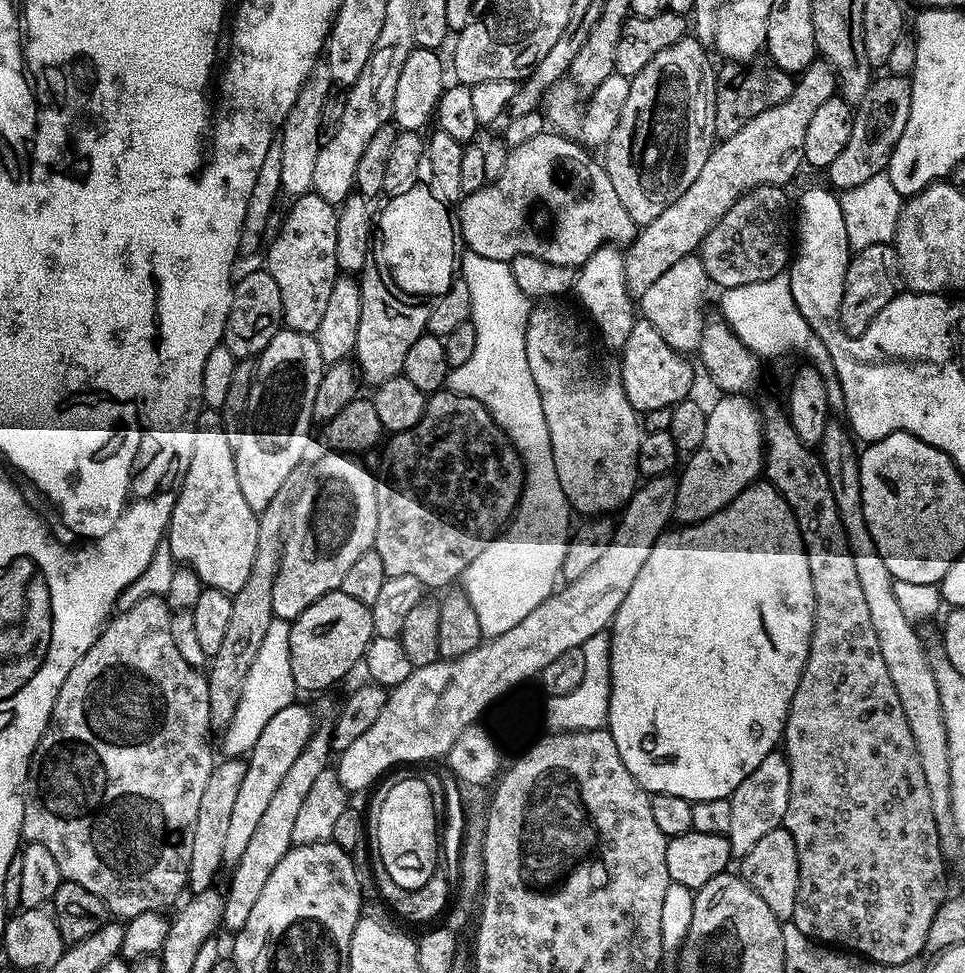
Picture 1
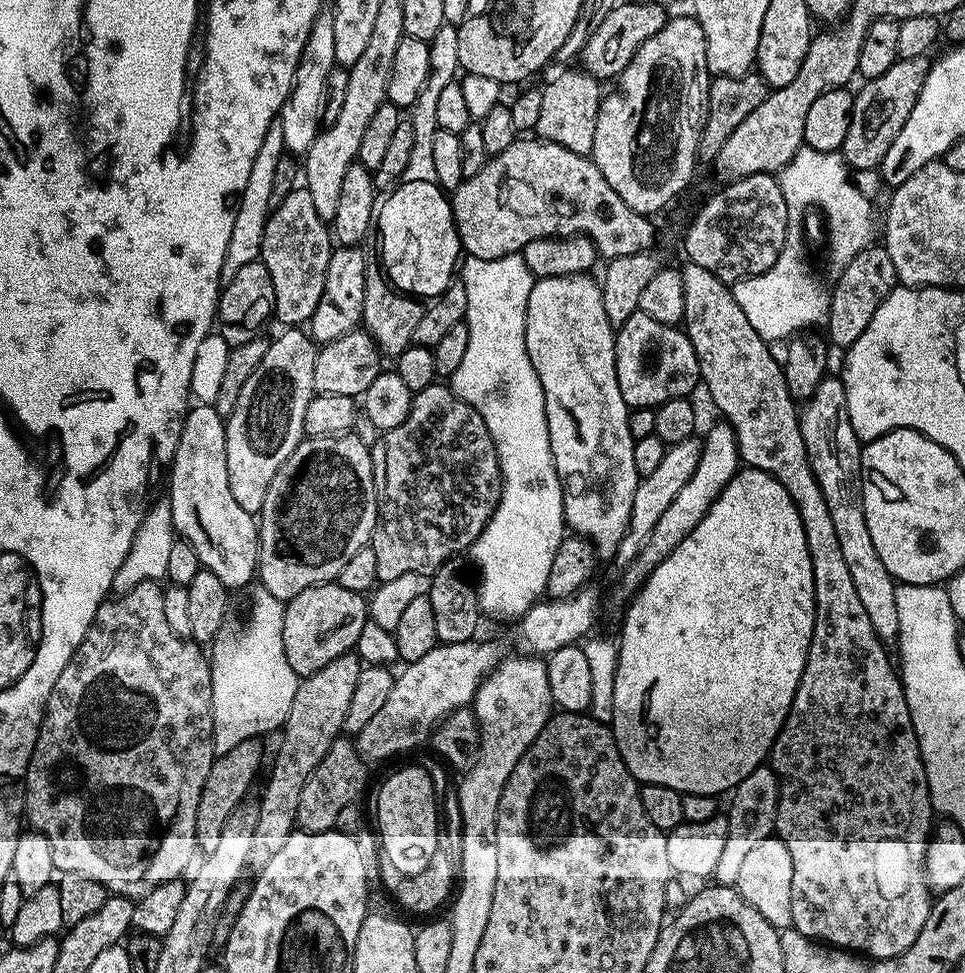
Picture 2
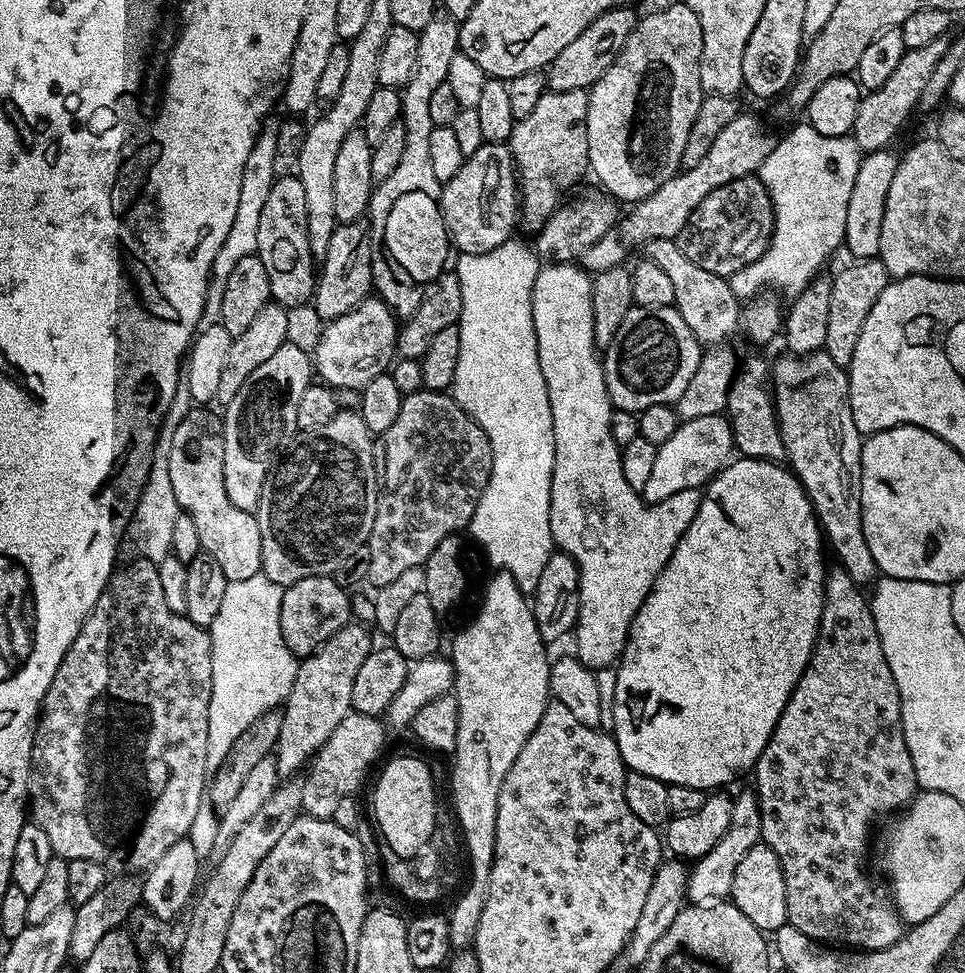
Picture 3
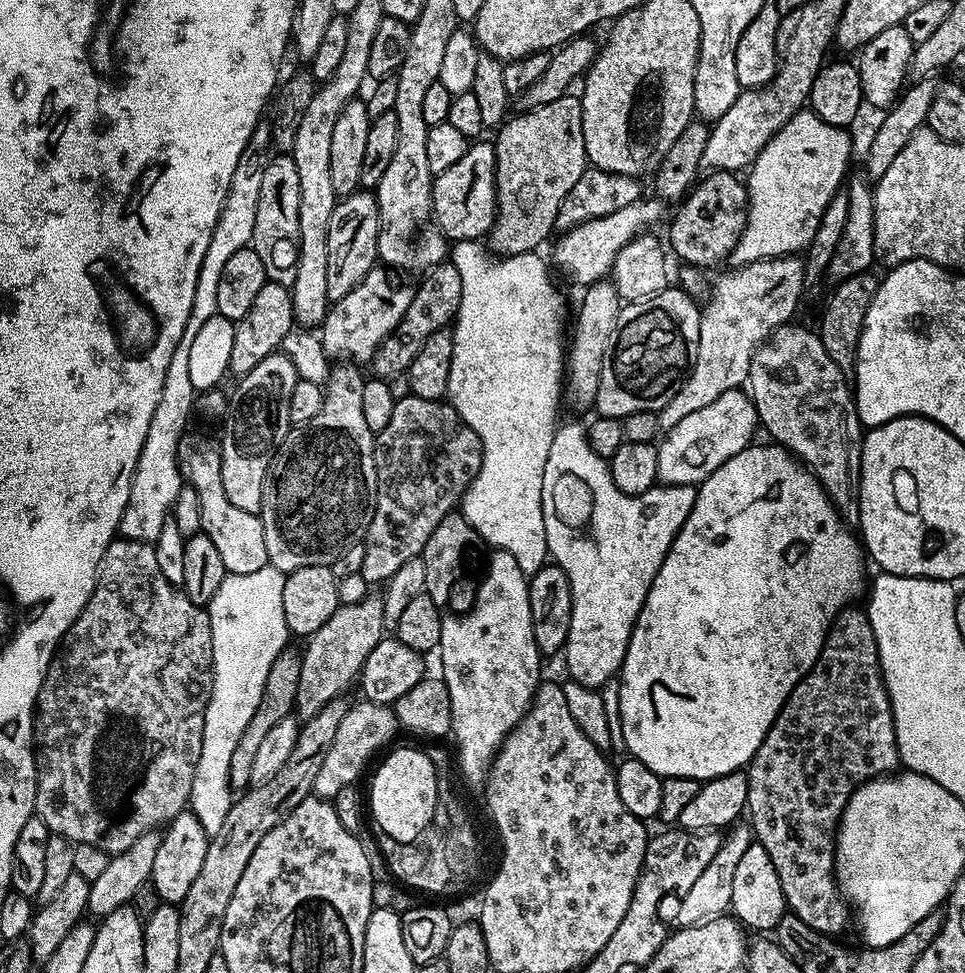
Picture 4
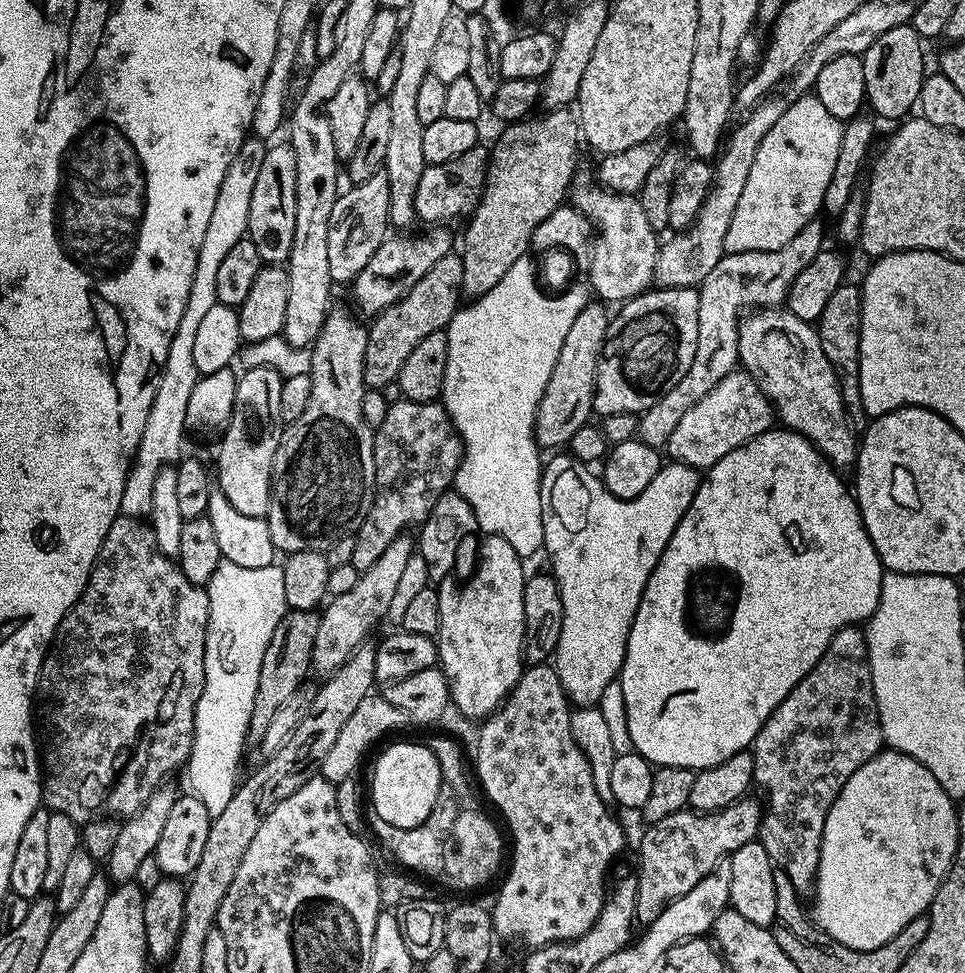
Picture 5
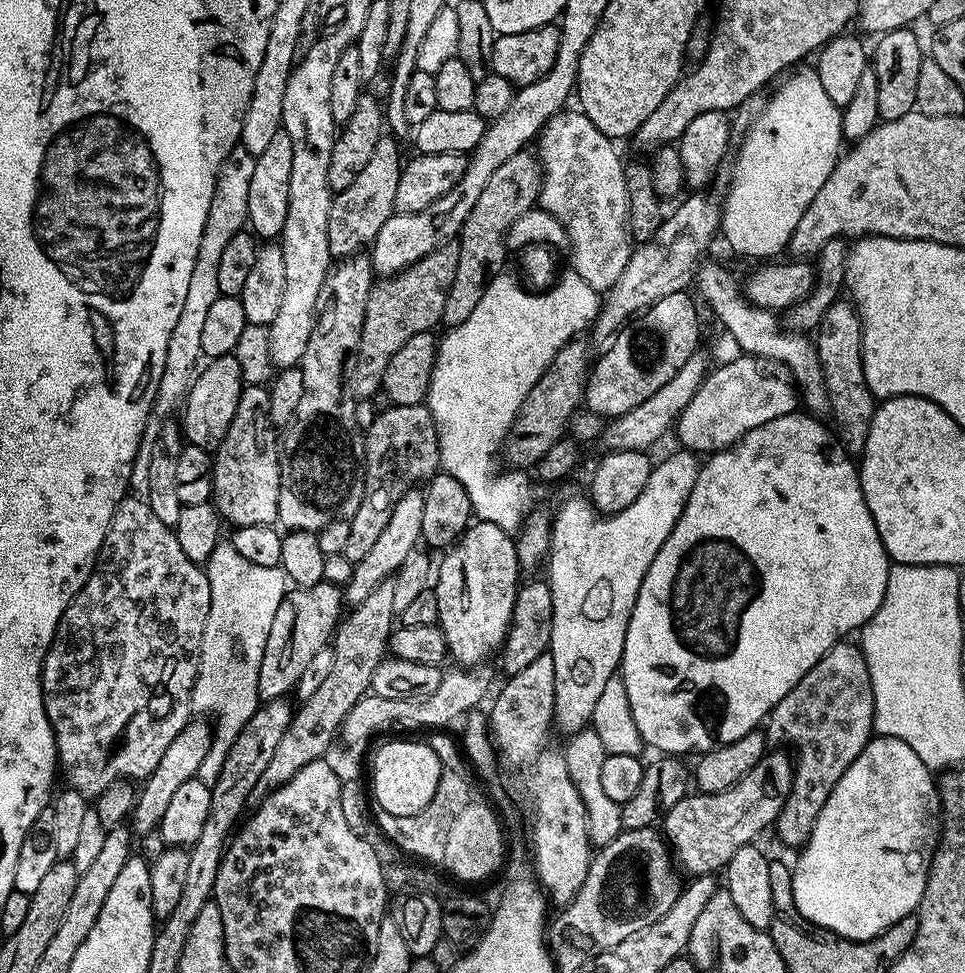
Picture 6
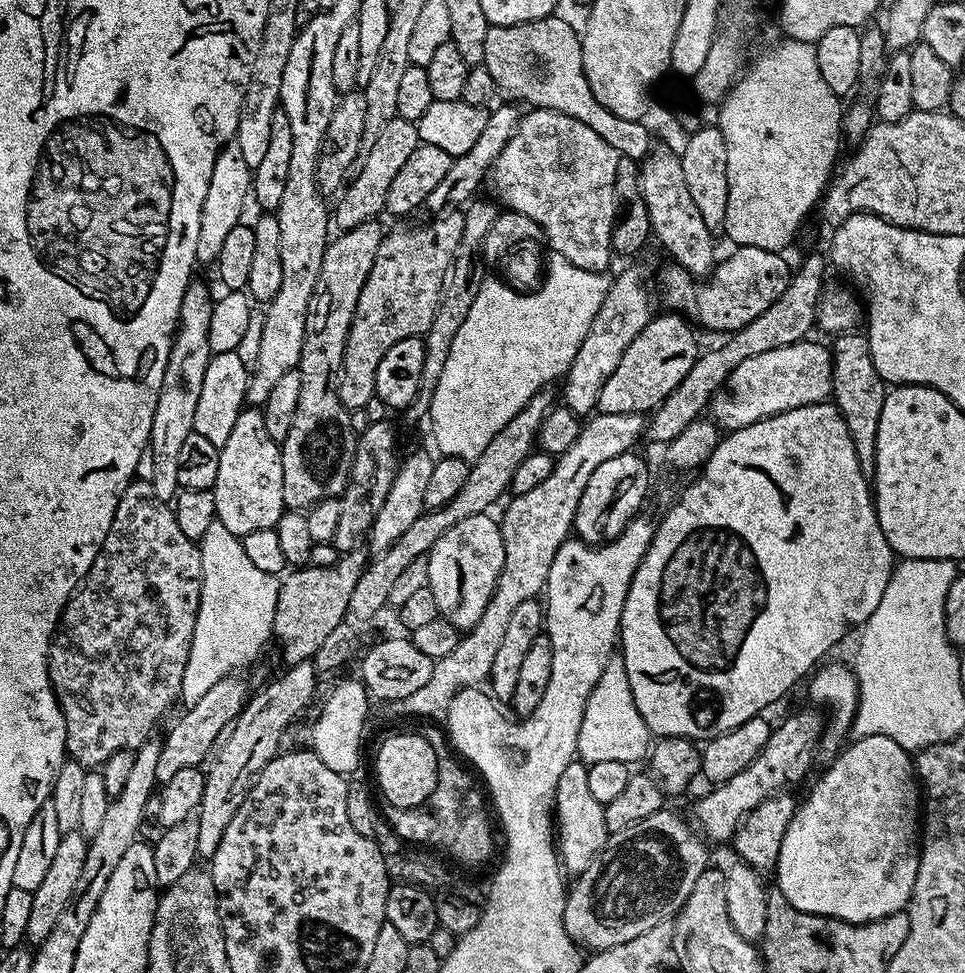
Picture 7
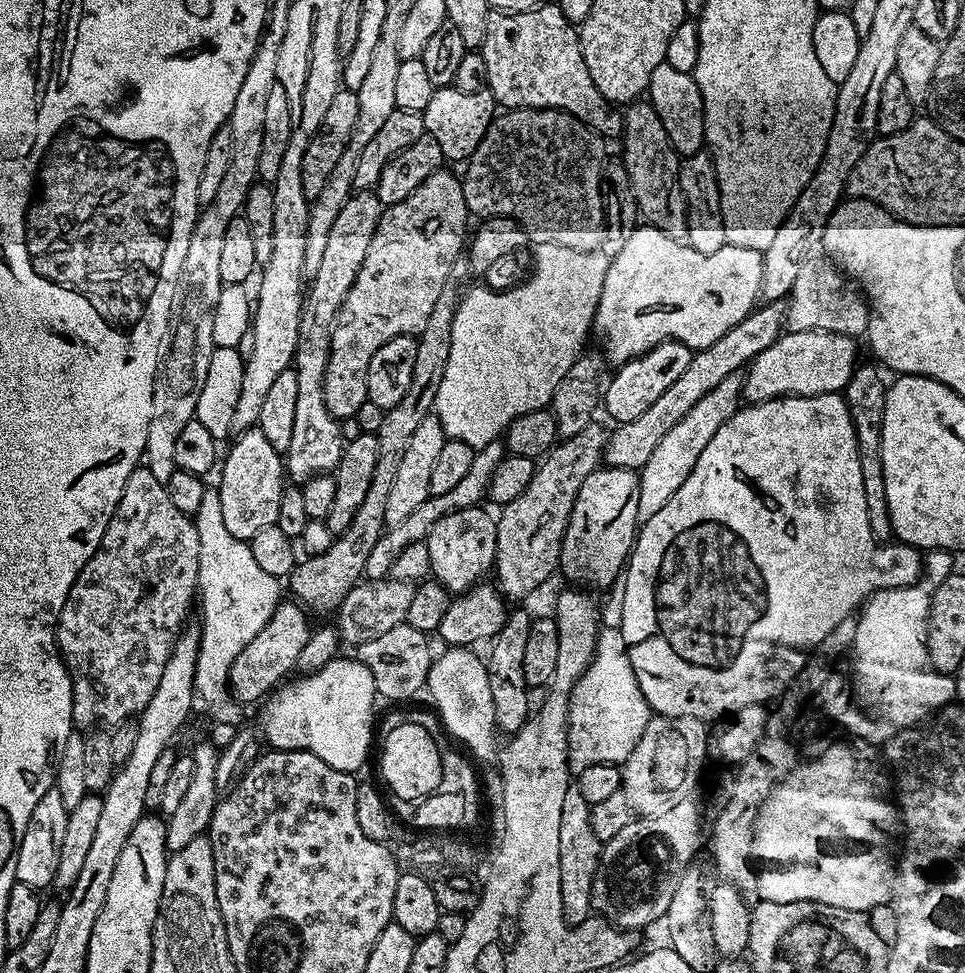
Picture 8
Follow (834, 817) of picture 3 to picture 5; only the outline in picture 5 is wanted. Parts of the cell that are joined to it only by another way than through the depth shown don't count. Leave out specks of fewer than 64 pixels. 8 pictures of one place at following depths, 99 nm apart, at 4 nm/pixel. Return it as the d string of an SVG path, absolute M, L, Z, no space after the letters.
M859 627L840 628L838 634L832 636L829 644L824 645L822 658L816 661L815 666L808 669L807 674L800 677L799 682L793 684L791 690L784 693L784 701L771 712L767 722L760 726L760 732L757 734L756 739L752 741L750 749L754 758L755 787L757 789L760 787L768 795L768 801L765 799L762 804L764 816L760 820L760 835L758 839L762 846L766 846L766 854L770 854L773 865L782 874L786 874L786 878L790 878L790 886L794 886L794 890L798 894L811 893L816 883L816 871L818 870L820 851L822 850L822 834L826 826L826 814L830 814L830 806L834 806L834 802L838 798L842 786L846 786L850 774L854 774L854 770L858 770L858 766L870 762L870 758L874 758L885 747L884 731L880 725L880 715L876 709L876 699L874 698L872 671L868 665L868 638L861 629L859 632L856 628Z

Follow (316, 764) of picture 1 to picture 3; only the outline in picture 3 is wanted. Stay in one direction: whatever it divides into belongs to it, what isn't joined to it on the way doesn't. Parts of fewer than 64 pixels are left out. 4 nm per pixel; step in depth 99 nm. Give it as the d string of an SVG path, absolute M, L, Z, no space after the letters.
M349 622L345 628L338 630L338 634L334 634L326 642L322 642L322 646L318 646L318 650L314 650L297 663L294 686L282 705L282 731L278 733L278 742L274 753L278 762L278 774L281 778L295 777L296 771L300 767L301 771L315 756L316 751L323 746L326 738L330 738L330 734L334 734L338 722L342 722L342 718L346 718L352 711L354 678L358 674L362 662L366 662L366 658L374 647L374 641L368 632L371 631L365 625Z

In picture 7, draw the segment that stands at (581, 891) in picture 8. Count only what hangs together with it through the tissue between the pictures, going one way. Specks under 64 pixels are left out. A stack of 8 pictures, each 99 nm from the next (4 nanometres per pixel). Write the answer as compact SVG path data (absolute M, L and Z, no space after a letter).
M577 758L566 766L558 778L554 818L558 823L558 855L563 871L575 878L596 861L596 856L608 843L610 833L606 826L605 805L599 804L590 794L588 765Z

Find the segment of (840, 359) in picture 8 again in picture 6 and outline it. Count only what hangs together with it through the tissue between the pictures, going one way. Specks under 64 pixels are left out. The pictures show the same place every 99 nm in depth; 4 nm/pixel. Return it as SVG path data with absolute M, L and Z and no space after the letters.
M747 354L737 357L737 360L709 371L702 386L698 386L694 398L690 398L690 406L682 410L680 419L676 421L674 436L684 443L681 445L687 451L711 454L721 448L728 448L750 430L797 411L798 392L791 383L788 385L786 381L764 372L765 365L757 357Z

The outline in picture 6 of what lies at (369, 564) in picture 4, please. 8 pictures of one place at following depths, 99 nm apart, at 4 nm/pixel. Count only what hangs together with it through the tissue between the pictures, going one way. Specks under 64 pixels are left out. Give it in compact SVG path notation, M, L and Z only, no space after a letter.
M395 406L385 412L377 412L374 426L364 434L364 497L358 510L350 517L350 534L343 552L352 565L366 558L386 522L390 522L390 514L402 494L421 482L431 480L439 471L440 438L436 419L427 406Z

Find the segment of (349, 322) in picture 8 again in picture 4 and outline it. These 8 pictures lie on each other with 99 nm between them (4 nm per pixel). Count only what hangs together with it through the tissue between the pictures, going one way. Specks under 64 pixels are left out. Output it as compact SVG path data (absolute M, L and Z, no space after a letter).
M441 262L424 278L420 285L415 285L410 310L406 310L402 322L398 322L398 326L386 337L382 346L378 346L374 358L370 361L370 368L376 371L373 373L377 377L387 378L407 372L410 362L414 362L418 355L418 350L422 350L426 338L430 338L430 334L434 334L440 328L449 327L455 321L456 311L462 302L462 278L458 270L451 262Z

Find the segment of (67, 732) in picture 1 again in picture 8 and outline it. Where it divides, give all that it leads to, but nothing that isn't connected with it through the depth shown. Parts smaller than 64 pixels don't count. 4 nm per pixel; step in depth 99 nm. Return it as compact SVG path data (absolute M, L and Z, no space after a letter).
M137 466L126 478L122 498L98 550L82 566L60 611L56 646L72 679L72 722L77 729L115 726L139 717L158 690L166 658L189 619L188 611L193 611L199 583L200 543L195 519L174 506L167 484L158 482L146 466Z

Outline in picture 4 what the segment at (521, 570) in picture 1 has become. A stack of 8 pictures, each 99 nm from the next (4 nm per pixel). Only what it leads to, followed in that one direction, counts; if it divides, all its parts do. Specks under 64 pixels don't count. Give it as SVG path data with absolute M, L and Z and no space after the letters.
M458 240L451 245L450 262L458 270L462 278L462 302L456 311L452 337L454 338L454 358L450 362L450 386L448 387L447 403L460 415L478 434L482 442L482 466L478 474L468 484L468 489L464 492L462 501L462 515L474 526L474 530L483 538L485 545L493 549L511 554L514 562L522 566L524 575L531 578L538 569L543 568L549 559L548 547L546 546L546 526L542 518L542 470L546 470L546 454L550 454L550 442L554 438L558 427L556 420L556 407L562 404L562 363L566 358L565 347L560 346L560 323L564 320L564 302L559 294L552 289L552 284L548 281L548 268L544 265L544 260L540 257L539 251L527 252L526 254L514 254L500 259L491 258L487 247L480 240Z

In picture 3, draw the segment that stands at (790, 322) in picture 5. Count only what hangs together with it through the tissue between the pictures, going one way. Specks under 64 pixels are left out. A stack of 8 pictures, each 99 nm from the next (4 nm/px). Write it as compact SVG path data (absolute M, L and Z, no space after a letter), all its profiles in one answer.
M821 350L806 357L784 354L777 364L771 365L770 379L776 401L776 421L782 434L787 463L810 498L823 535L830 548L832 543L832 548L840 559L837 560L839 567L846 574L850 574L855 584L871 585L877 579L878 569L874 554L870 554L870 546L866 546L866 534L862 530L862 433L858 426L854 426L854 414L848 393L848 373L833 362L828 352Z

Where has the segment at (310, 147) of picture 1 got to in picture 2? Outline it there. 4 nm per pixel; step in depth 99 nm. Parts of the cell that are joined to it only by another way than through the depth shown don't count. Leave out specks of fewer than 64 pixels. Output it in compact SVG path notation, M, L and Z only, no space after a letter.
M321 10L318 18L314 18L314 26L306 38L306 46L300 55L300 61L296 67L296 81L292 84L292 93L288 95L288 101L280 108L278 123L282 126L284 147L289 153L308 152L314 138L320 133L327 78L330 70L335 67L337 63L334 58L334 18L331 11Z

